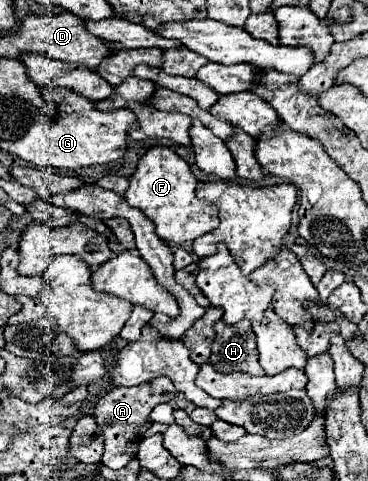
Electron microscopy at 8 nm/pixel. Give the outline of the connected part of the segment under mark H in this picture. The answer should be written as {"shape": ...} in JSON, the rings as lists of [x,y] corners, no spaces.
{"shape":[[[219,320],[215,324],[215,340],[209,362],[217,372],[247,372],[263,376],[251,322],[241,320],[237,324],[225,324]]]}

